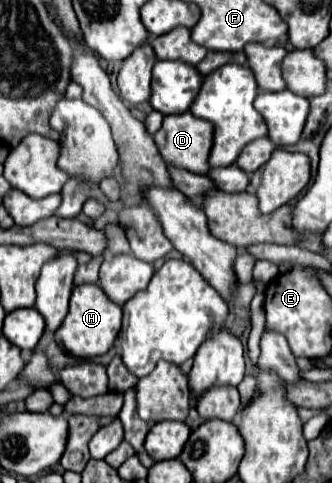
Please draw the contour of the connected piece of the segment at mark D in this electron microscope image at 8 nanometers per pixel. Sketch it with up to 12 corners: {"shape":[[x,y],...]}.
{"shape":[[191,112],[163,118],[165,162],[209,172],[213,124]]}

